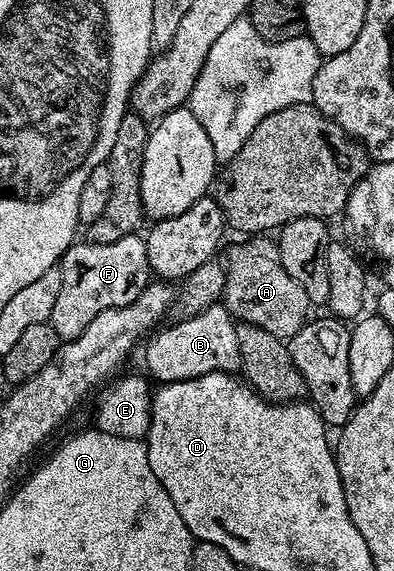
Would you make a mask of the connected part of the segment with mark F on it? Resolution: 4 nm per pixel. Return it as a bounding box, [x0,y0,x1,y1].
[49,234,152,341]

